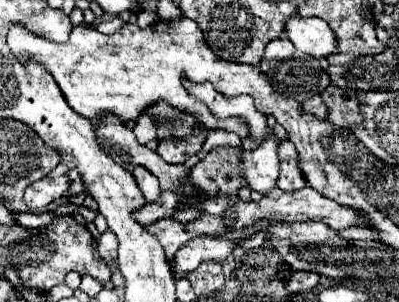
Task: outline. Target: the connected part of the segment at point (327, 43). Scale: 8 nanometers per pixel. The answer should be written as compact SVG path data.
M290 16L284 32L298 50L314 58L326 58L336 50L334 32L330 32L330 26L322 22L322 18Z

